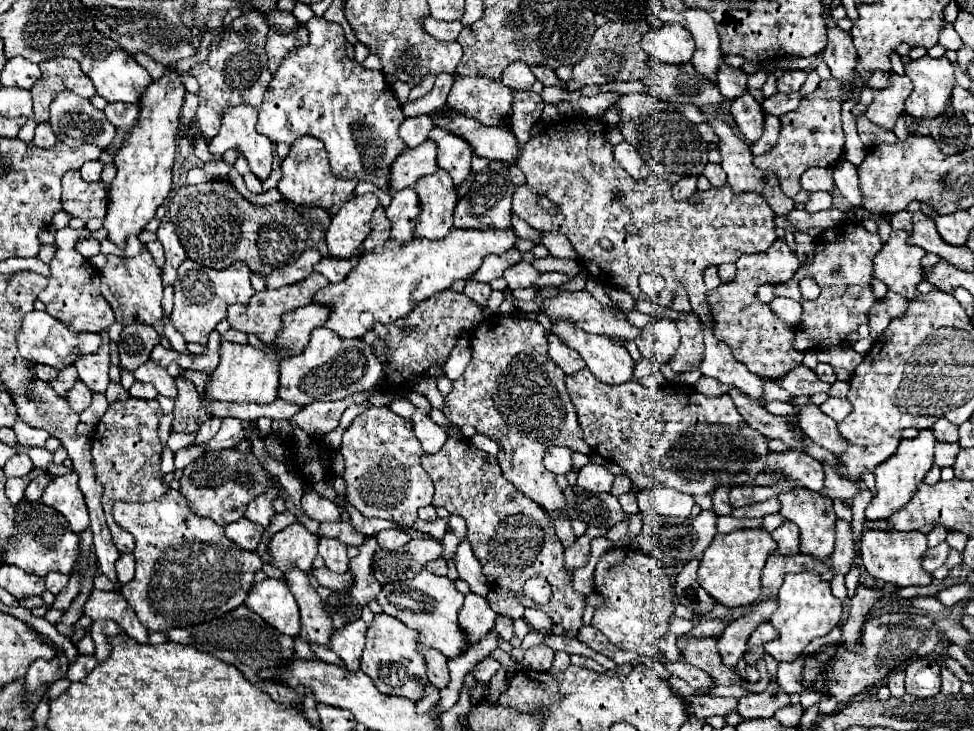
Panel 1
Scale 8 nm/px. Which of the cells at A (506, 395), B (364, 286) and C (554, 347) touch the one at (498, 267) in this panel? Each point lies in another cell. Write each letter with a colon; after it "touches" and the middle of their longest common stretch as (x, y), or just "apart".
A: apart
B: touches (488, 255)
C: apart

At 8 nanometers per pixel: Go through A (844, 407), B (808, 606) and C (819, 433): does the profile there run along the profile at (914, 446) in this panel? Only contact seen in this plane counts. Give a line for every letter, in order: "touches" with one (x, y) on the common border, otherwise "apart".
A: apart
B: apart
C: apart

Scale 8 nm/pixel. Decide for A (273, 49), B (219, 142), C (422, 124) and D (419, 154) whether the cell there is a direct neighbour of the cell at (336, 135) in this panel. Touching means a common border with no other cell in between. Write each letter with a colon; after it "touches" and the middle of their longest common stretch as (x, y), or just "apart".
A: touches (296, 49)
B: touches (258, 131)
C: touches (400, 135)
D: touches (389, 169)

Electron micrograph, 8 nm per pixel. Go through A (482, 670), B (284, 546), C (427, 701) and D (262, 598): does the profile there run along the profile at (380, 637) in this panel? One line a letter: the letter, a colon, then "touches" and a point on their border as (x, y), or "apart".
A: apart
B: apart
C: touches (422, 692)
D: apart

